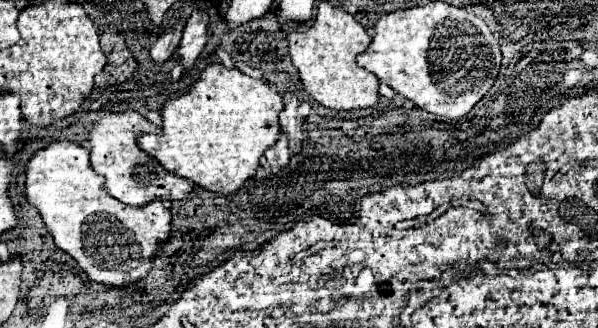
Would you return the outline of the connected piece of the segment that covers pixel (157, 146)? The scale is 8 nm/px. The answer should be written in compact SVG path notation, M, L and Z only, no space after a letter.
M211 64L191 92L165 102L161 110L163 136L143 134L139 148L159 160L171 174L193 180L217 194L235 194L255 176L265 150L279 140L281 110L281 96L263 80L251 78L237 68L227 70L223 64Z

